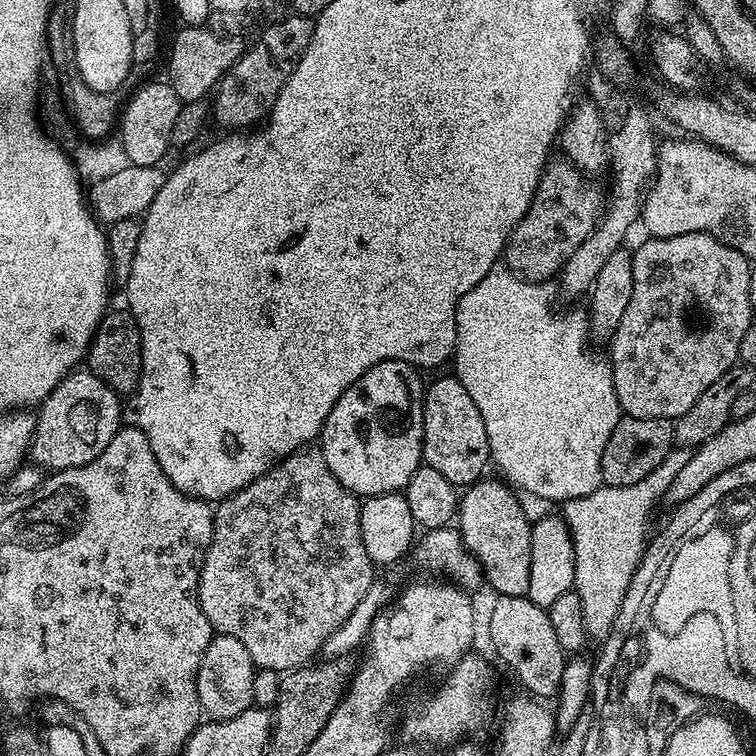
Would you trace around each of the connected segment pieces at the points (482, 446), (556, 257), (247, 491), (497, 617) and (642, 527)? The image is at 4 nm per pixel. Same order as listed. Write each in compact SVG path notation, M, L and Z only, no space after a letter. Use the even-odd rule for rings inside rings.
M454 374L440 376L424 389L424 455L423 463L434 466L446 479L457 486L475 484L485 475L484 467L489 467L488 439L486 425L474 398L462 386Z
M565 158L556 159L549 159L544 168L528 213L512 228L502 257L513 272L537 282L551 281L559 273L566 258L590 238L606 207L605 189L600 189L593 177L578 171Z
M305 446L299 448L294 454L290 454L285 460L279 460L266 474L262 474L254 482L250 482L242 490L238 490L233 496L226 497L215 505L212 521L212 541L204 555L204 564L200 568L200 581L198 582L198 602L202 606L202 614L210 622L210 626L219 635L238 638L246 651L250 653L252 663L257 669L268 672L280 672L287 674L302 668L305 664L315 661L321 655L324 643L353 613L354 608L365 597L374 581L374 565L370 554L366 554L366 545L362 542L362 526L360 525L361 501L356 493L346 490L338 478L326 466L324 451L318 446Z
M496 596L493 599L492 609L488 612L488 636L492 639L492 648L500 655L500 660L520 679L525 693L536 698L542 696L555 697L560 691L562 670L566 654L562 646L558 646L558 637L554 635L554 625L550 623L547 608L538 606L527 596Z
M674 446L670 454L641 481L620 487L603 484L592 494L563 503L562 519L567 522L574 542L573 591L581 599L589 639L602 642L609 636L630 578L644 553L650 530L650 514L658 499L662 500L667 495L671 482L686 466L690 456L689 449Z

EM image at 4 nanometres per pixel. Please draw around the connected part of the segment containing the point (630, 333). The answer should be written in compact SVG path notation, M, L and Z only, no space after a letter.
M705 232L678 234L674 238L648 238L645 241L640 249L635 249L632 252L634 290L630 294L630 306L626 306L626 314L622 314L616 332L610 341L610 347L612 347L612 356L610 355L612 377L614 378L614 390L618 394L620 411L623 415L672 422L675 421L677 416L686 414L686 410L690 410L690 406L694 406L694 402L698 402L698 397L713 382L718 382L718 378L722 378L722 374L726 374L730 369L737 367L742 338L745 337L746 330L750 330L750 326L754 322L754 309L750 306L750 274L754 268L748 257L743 256L738 250L726 246L718 238L714 238Z

